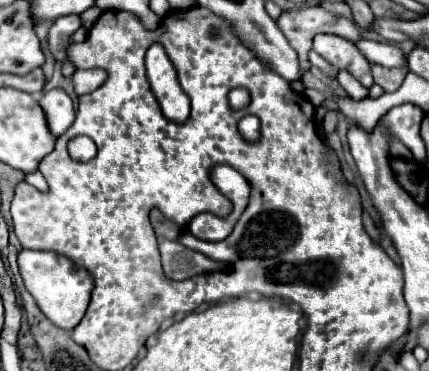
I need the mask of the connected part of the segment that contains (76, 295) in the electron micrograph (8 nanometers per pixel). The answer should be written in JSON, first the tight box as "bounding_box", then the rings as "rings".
{"bounding_box":[18,250,94,330],"rings":[[[22,250],[18,254],[18,266],[26,290],[34,296],[44,316],[58,328],[72,330],[82,320],[90,302],[90,292],[94,288],[92,276],[84,268],[76,266],[70,258],[52,250]]]}

